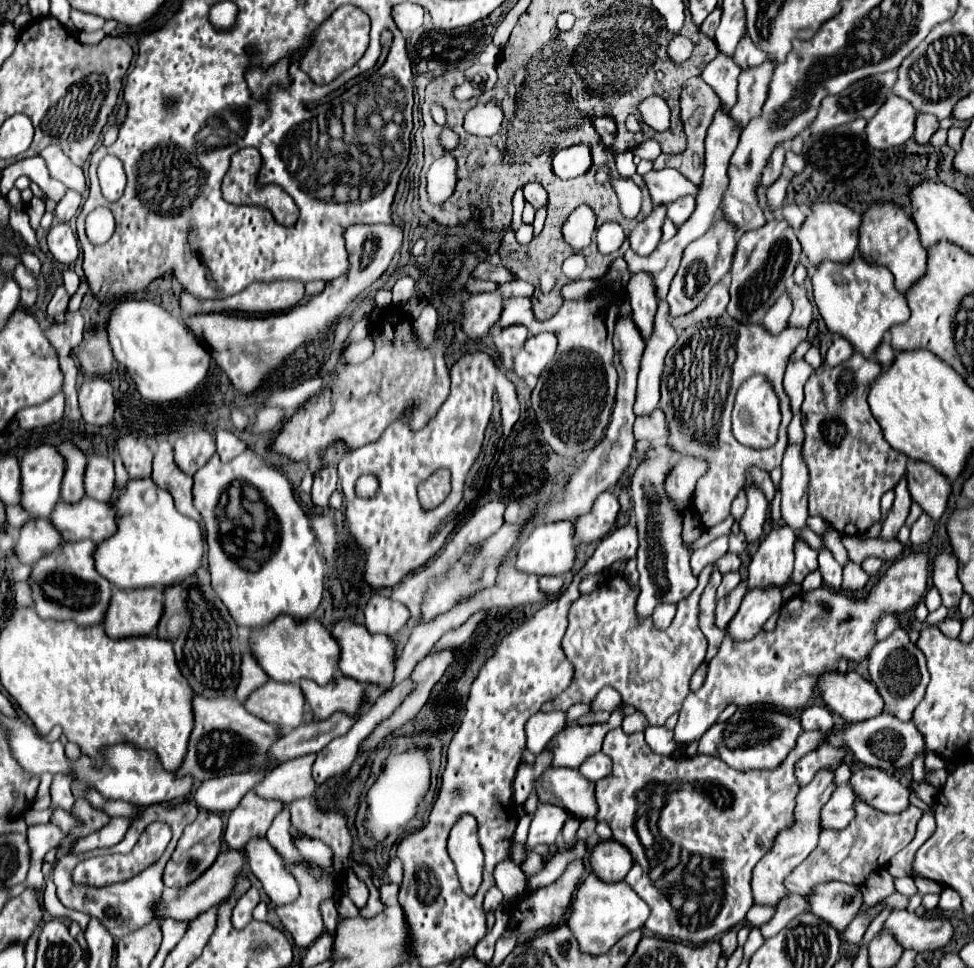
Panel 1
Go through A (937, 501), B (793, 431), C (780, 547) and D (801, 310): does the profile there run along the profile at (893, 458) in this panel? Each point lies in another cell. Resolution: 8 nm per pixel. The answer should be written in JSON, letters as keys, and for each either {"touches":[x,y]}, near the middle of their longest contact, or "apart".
{"A":{"touches":[905,468]},"B":{"touches":[803,426]},"C":"apart","D":"apart"}

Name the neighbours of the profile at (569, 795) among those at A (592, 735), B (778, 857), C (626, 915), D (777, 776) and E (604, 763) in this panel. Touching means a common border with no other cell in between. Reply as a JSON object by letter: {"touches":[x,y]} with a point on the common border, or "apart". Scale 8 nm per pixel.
{"A":{"touches":[565,766]},"B":"apart","C":"apart","D":{"touches":[595,799]},"E":{"touches":[585,776]}}

